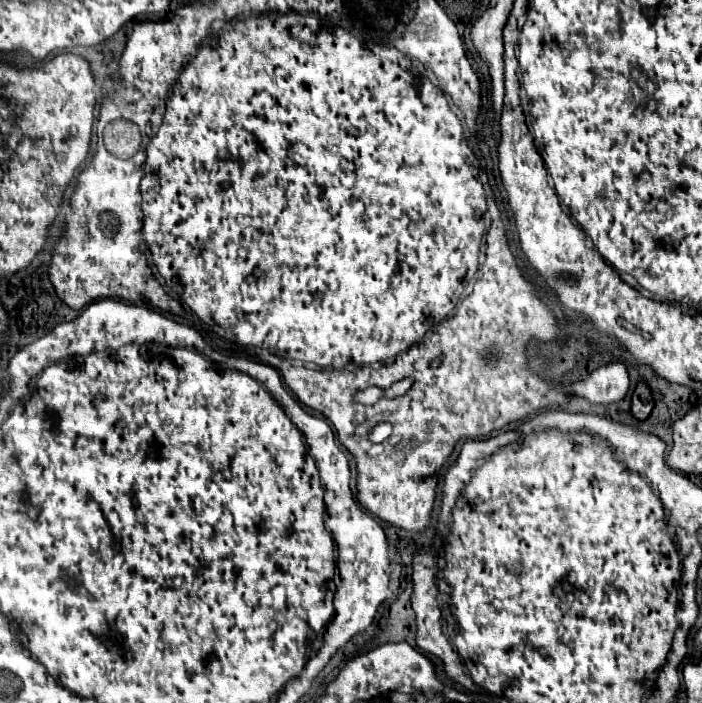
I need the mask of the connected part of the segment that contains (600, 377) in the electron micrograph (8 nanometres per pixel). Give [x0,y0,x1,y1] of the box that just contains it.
[575,363,629,405]

